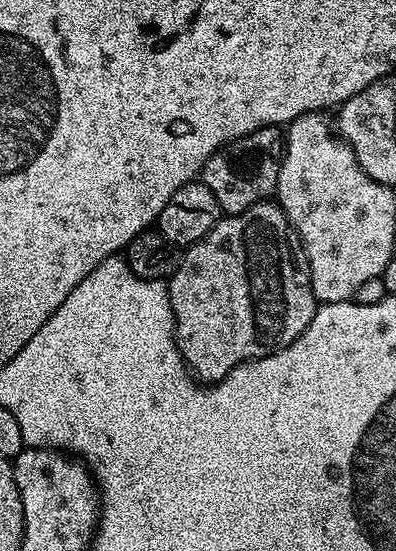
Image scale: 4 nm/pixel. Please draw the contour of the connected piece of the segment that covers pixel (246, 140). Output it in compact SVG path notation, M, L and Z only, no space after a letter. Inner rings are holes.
M259 127L213 153L202 169L201 182L211 190L213 197L217 197L220 212L236 215L254 203L270 200L277 189L284 150L285 135L279 127Z

